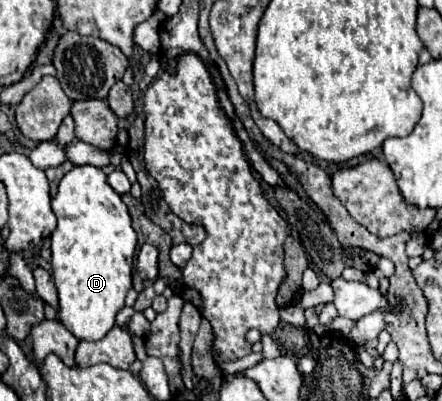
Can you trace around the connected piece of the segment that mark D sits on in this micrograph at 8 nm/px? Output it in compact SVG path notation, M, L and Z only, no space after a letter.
M80 165L68 171L60 185L58 193L52 199L52 211L58 219L56 229L50 235L52 241L52 279L58 291L58 317L78 339L98 341L112 327L116 313L124 307L124 297L132 287L132 259L136 253L136 231L130 225L128 207L122 203L120 195L112 191L106 183L106 175L92 167Z

